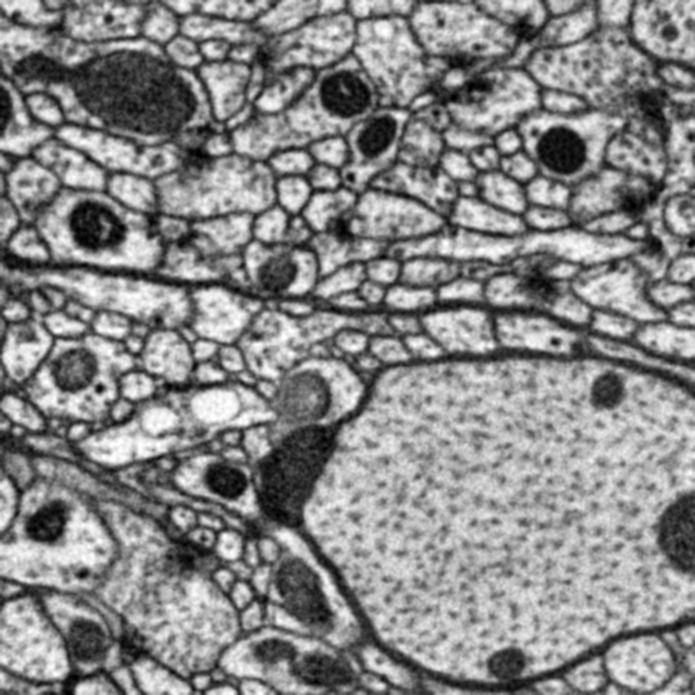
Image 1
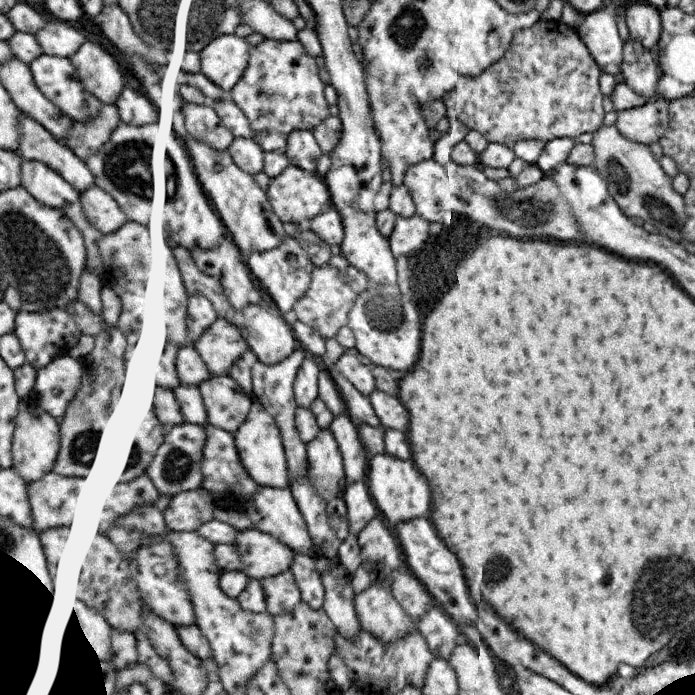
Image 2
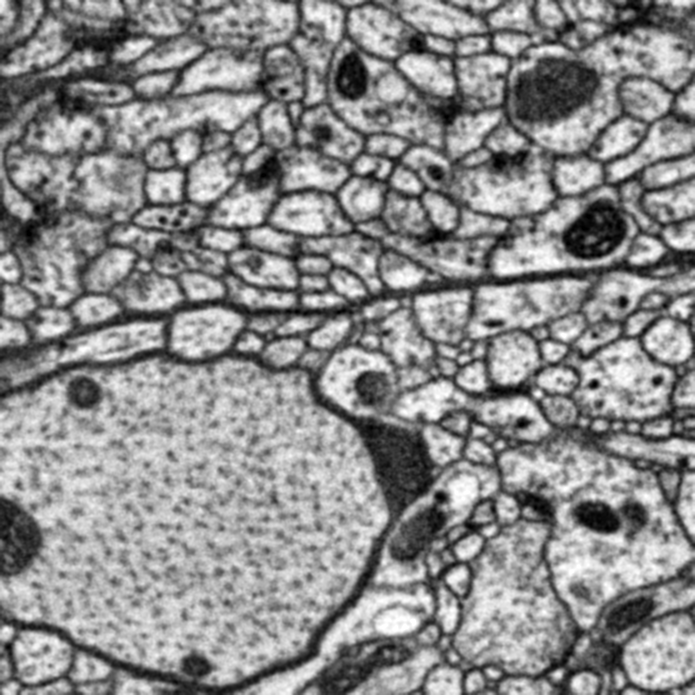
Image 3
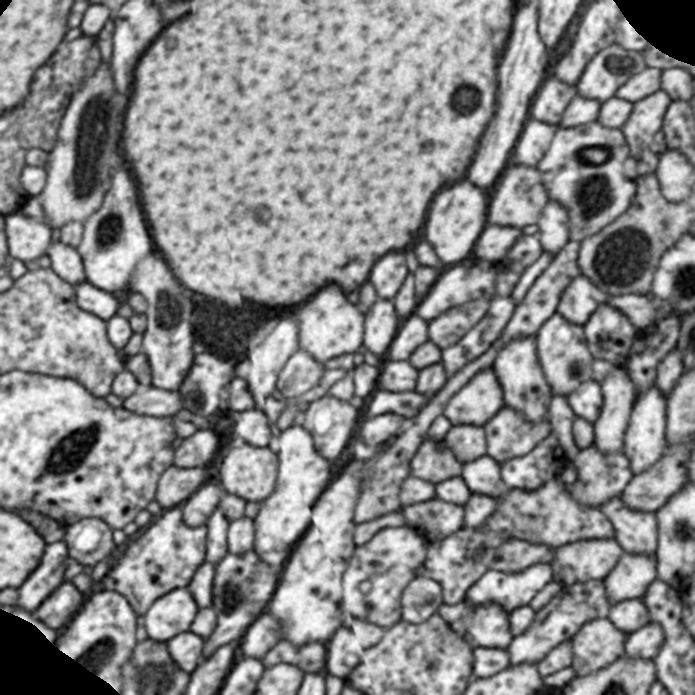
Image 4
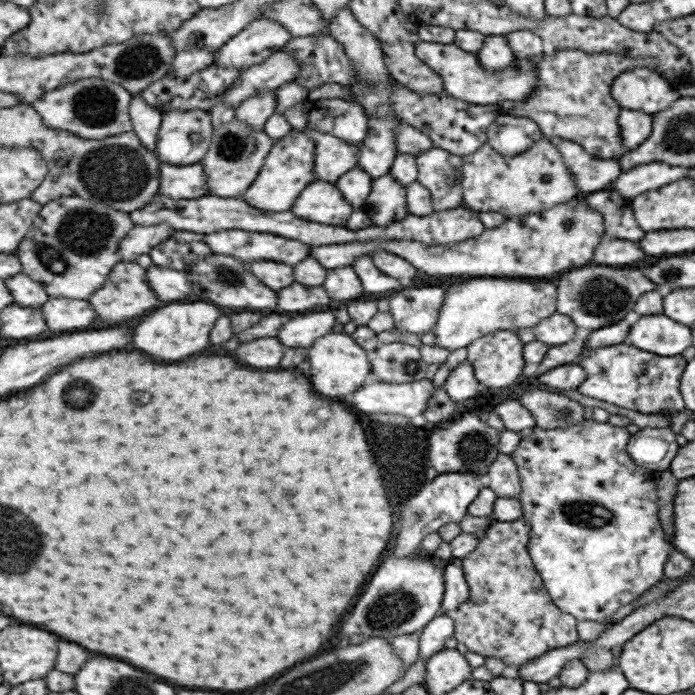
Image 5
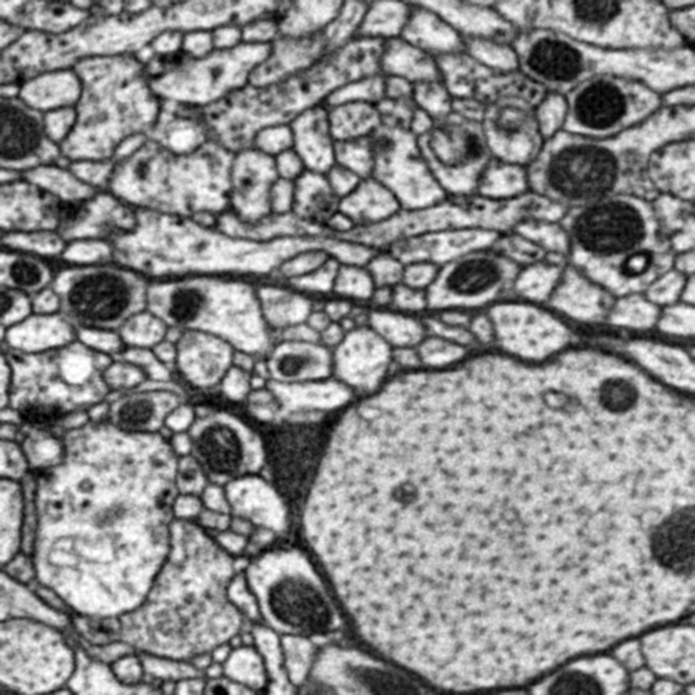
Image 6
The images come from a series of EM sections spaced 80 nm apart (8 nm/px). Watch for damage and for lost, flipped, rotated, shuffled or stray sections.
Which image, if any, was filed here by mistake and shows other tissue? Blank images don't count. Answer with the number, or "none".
none

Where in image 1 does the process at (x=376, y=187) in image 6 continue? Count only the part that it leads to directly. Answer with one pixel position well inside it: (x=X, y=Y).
(x=377, y=215)

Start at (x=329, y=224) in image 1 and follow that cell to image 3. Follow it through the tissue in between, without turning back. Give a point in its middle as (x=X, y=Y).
(x=364, y=198)

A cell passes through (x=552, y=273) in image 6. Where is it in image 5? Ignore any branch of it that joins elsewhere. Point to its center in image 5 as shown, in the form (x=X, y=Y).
(x=170, y=286)

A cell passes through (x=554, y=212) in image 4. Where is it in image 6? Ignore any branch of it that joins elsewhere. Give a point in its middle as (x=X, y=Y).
(x=549, y=237)

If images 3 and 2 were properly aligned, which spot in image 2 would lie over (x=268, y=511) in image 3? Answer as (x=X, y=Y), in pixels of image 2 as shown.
(x=538, y=353)

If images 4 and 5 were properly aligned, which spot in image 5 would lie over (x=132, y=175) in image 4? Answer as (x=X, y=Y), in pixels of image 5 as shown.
(x=332, y=628)

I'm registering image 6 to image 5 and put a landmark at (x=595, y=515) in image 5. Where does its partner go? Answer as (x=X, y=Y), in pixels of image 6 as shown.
(x=99, y=515)

